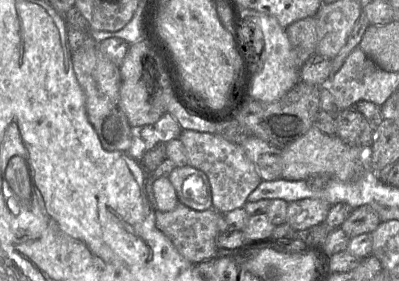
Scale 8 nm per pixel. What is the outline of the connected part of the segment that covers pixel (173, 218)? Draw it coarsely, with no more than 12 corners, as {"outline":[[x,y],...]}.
{"outline":[[178,204],[156,227],[192,264],[217,258],[224,214]]}

